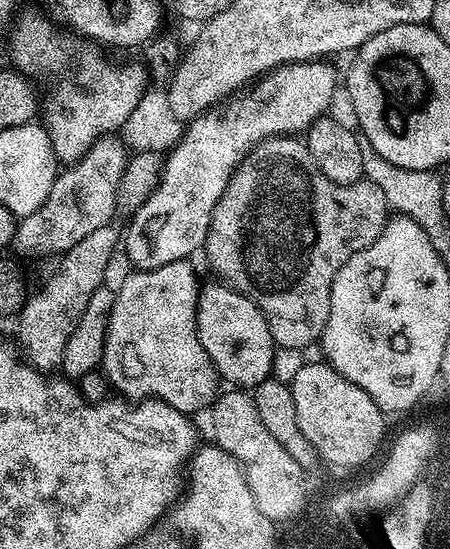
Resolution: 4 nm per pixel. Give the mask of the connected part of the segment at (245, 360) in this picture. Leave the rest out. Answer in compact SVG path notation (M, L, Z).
M202 284L197 295L197 334L199 335L199 343L203 343L203 351L207 351L211 363L218 371L220 380L222 382L230 381L228 383L230 386L255 387L259 383L270 380L275 346L269 325L265 321L264 315L261 314L261 309L252 299L230 289L228 285L216 284Z

